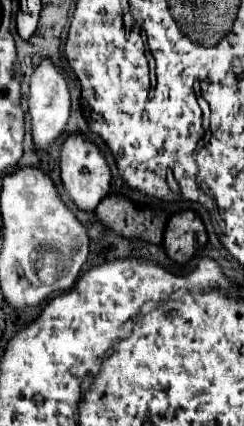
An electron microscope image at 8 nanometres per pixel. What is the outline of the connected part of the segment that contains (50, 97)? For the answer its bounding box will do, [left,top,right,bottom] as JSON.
[29,59,71,149]

